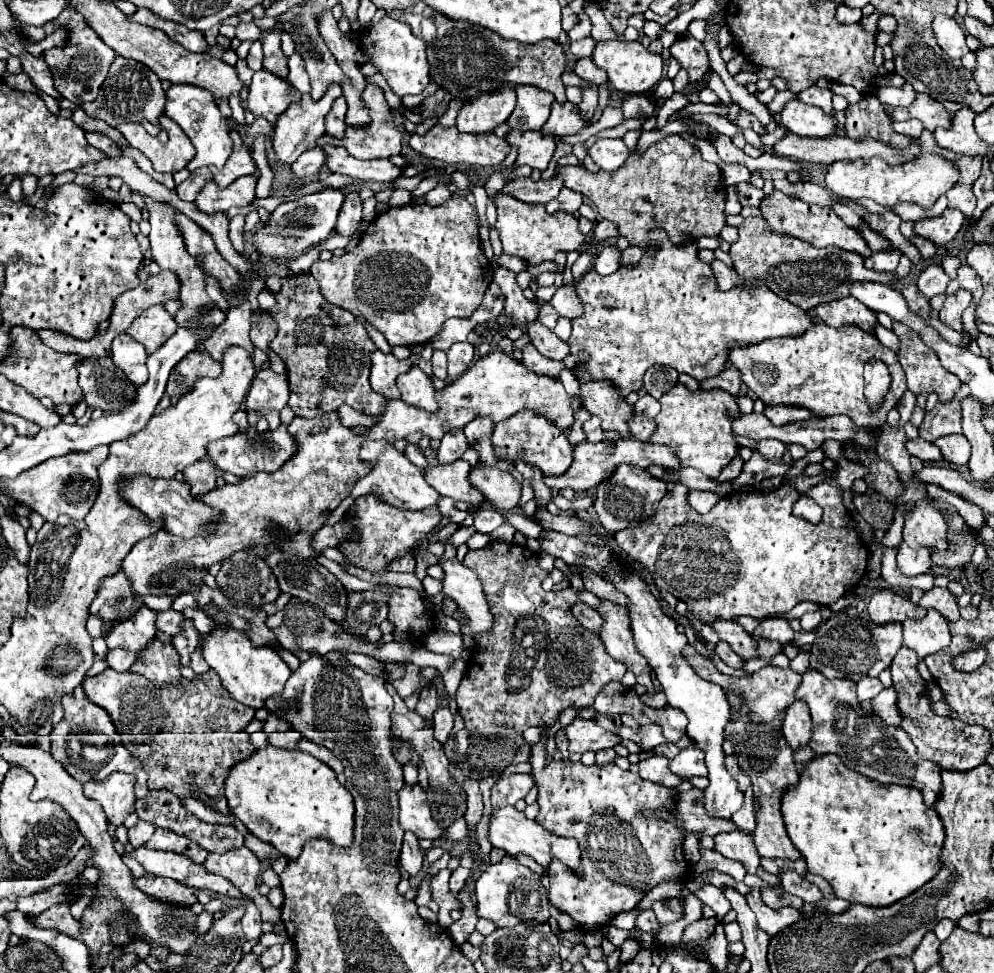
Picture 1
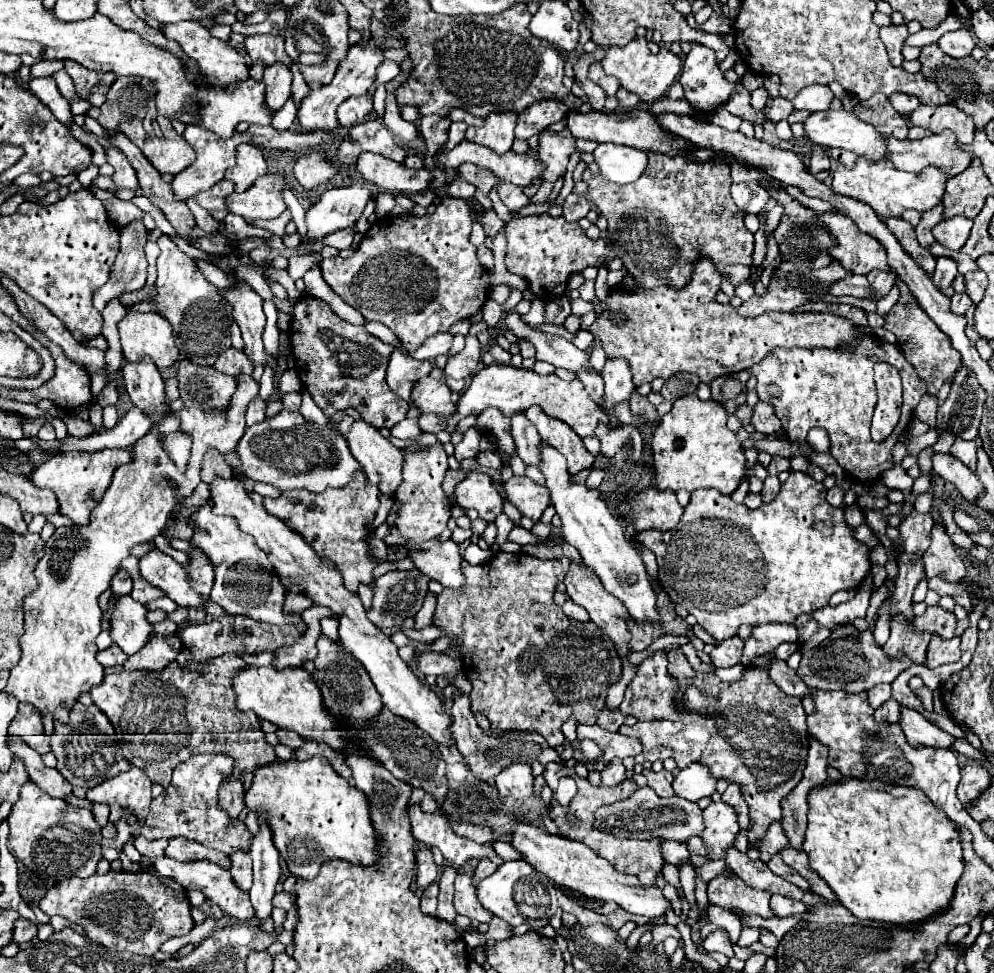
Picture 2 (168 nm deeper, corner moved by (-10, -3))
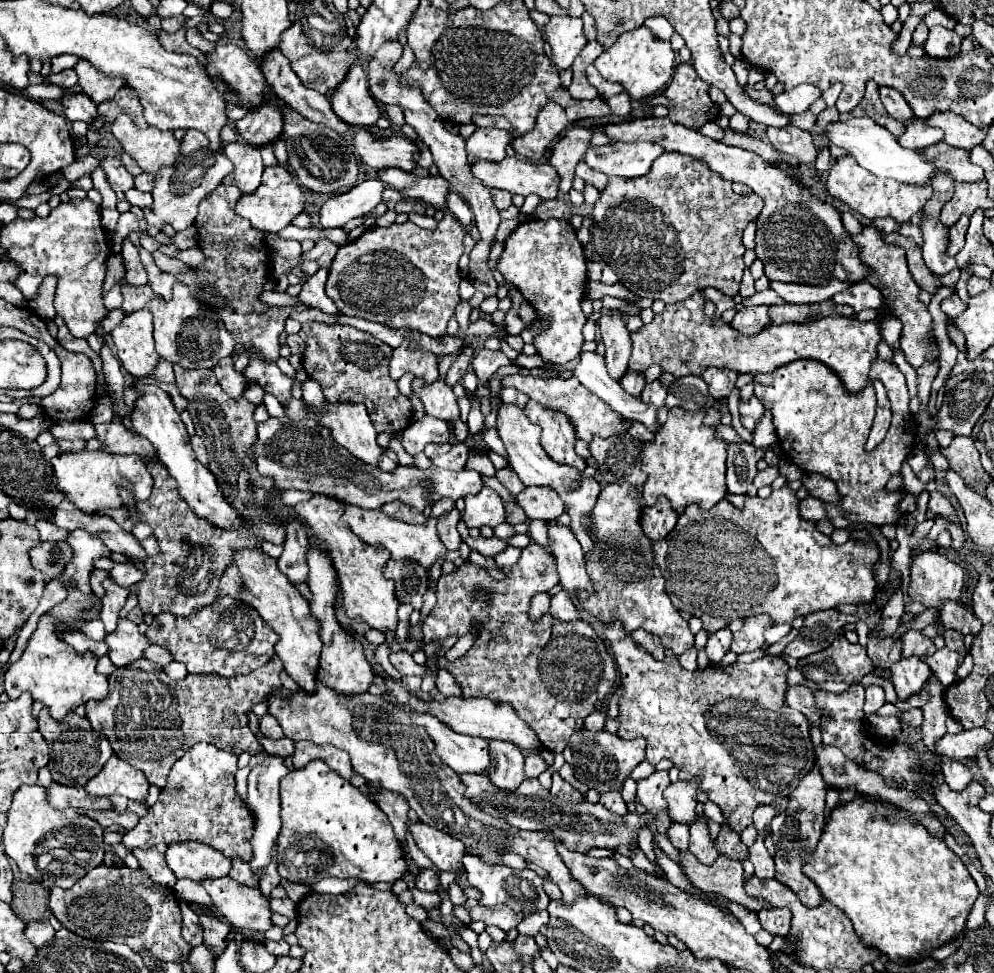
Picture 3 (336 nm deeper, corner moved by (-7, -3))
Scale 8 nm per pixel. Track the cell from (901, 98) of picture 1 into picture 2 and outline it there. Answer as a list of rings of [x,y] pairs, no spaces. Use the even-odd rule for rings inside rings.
[[[894,92],[894,94],[890,96],[890,102],[892,102],[892,106],[896,108],[896,112],[902,114],[902,116],[912,114],[912,112],[920,106],[920,100],[918,100],[918,98],[908,96],[908,94],[902,94],[902,92]]]

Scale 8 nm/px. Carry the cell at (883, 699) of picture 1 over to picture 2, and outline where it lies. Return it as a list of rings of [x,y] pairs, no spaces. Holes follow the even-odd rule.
[[[902,708],[900,726],[910,742],[910,746],[928,746],[928,748],[952,748],[954,736],[930,724],[922,714],[912,708]]]

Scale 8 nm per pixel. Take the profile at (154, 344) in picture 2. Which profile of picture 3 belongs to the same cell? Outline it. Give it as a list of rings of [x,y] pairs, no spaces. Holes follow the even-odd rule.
[[[137,310],[121,320],[111,332],[117,346],[117,358],[121,366],[137,378],[151,376],[161,362],[153,340],[153,314],[149,310]]]

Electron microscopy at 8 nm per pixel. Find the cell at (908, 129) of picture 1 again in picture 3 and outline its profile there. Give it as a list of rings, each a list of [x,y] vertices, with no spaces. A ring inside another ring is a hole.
[[[913,120],[907,124],[905,134],[899,138],[899,144],[903,148],[925,148],[931,146],[935,142],[943,140],[943,130],[939,128],[931,128],[931,126],[923,126],[921,120]]]

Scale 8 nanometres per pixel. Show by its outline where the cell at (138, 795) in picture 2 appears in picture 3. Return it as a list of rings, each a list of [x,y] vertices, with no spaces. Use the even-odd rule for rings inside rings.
[[[113,756],[103,770],[85,784],[85,790],[93,796],[111,796],[121,794],[133,802],[145,804],[149,782],[141,770],[135,770],[131,764]]]

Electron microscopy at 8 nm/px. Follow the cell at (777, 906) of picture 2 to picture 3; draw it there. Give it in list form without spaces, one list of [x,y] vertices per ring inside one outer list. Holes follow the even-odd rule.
[[[769,908],[769,910],[761,910],[759,914],[759,922],[761,926],[771,932],[771,934],[779,934],[779,936],[787,936],[789,932],[789,922],[791,922],[791,910],[789,908]]]

